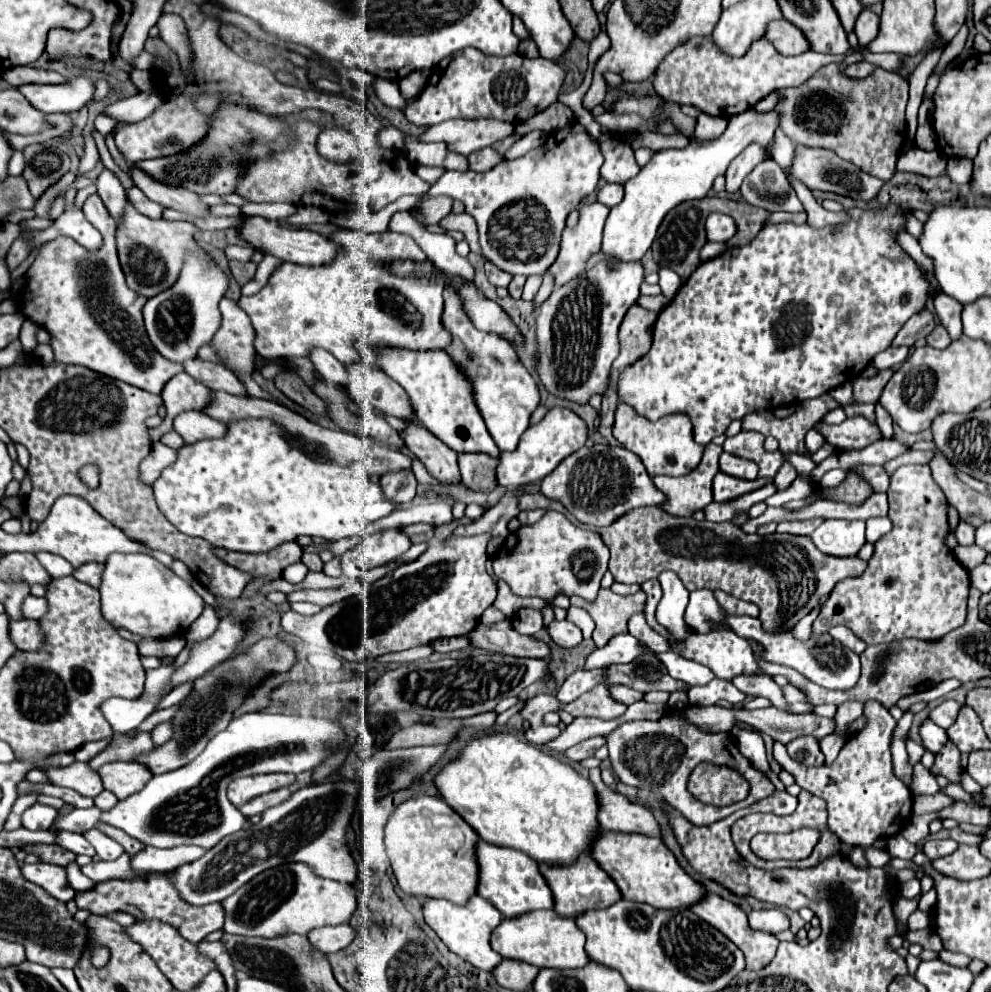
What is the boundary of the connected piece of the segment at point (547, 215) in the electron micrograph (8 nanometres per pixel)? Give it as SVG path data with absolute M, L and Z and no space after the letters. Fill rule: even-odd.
M570 129L552 149L550 145L532 149L518 159L500 161L496 167L484 173L446 171L424 195L404 195L378 213L338 213L332 221L344 229L386 231L390 217L396 211L410 211L410 207L424 197L448 195L454 201L462 201L464 211L476 219L482 255L488 261L510 275L542 275L558 257L566 217L570 211L580 207L584 197L596 191L602 163L604 157L598 141L588 131ZM522 199L528 199L528 211L520 211L518 221L514 221L512 211L500 211L504 205Z

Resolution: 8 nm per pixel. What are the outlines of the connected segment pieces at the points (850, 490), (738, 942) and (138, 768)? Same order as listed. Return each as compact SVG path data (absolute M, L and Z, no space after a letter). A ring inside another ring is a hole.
M848 471L846 479L836 487L822 487L820 483L814 483L812 495L820 495L828 501L840 501L848 505L860 505L872 495L872 485L856 471Z
M708 893L708 899L704 899L704 903L696 903L696 907L690 907L690 911L694 911L696 915L700 915L700 919L704 919L706 923L710 923L712 927L716 927L718 931L722 931L746 957L746 969L750 971L758 971L762 967L766 967L774 955L776 955L776 947L778 947L778 939L770 933L764 931L754 931L748 925L748 915L742 911L742 907L738 907L732 901L722 899L720 895Z
M136 761L108 763L108 767L102 767L98 775L102 777L104 789L112 791L118 799L126 799L134 795L152 779L152 771L144 763L136 763Z

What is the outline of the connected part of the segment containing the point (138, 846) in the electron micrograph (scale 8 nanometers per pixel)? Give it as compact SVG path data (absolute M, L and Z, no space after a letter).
M100 823L98 825L98 829L102 829L108 837L112 837L112 839L116 839L130 855L134 855L134 853L138 853L138 851L142 851L144 849L144 845L142 843L138 843L136 839L132 839L130 835L126 835L124 831L118 831L116 827L112 827L112 825L108 825L108 823Z

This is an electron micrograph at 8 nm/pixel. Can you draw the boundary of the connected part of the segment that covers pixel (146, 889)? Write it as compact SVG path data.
M150 873L146 877L140 877L140 879L128 879L128 881L104 881L104 883L98 883L94 889L90 891L78 891L76 893L76 905L78 907L84 907L84 909L90 909L92 913L96 915L104 915L104 913L110 913L110 911L124 911L124 907L132 905L136 909L140 909L138 913L138 919L162 919L166 923L172 923L180 933L182 937L186 937L188 941L192 943L200 943L208 933L220 929L224 925L224 907L222 903L212 903L212 905L190 905L188 901L184 901L178 893L176 887L172 887L172 879L168 879L170 873Z

